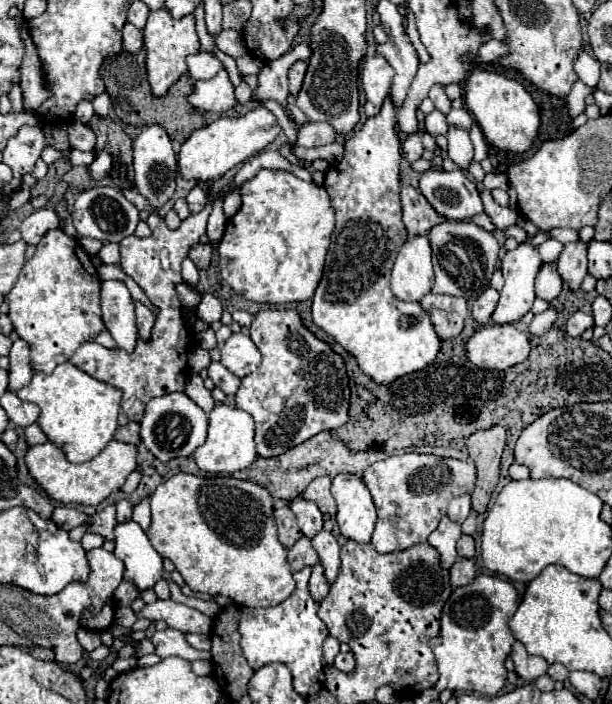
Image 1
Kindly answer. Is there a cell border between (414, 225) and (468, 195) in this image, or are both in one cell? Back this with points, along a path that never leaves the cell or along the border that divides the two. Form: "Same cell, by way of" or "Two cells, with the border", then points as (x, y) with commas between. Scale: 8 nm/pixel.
Two cells, with the border (418, 189), (426, 197), (426, 200), (430, 202), (430, 204), (436, 209), (436, 212), (439, 212), (444, 218), (447, 218), (447, 221)

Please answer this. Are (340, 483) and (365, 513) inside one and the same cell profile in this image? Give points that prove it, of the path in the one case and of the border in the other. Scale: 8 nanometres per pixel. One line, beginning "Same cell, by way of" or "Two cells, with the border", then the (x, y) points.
Same cell, by way of (351, 501)

